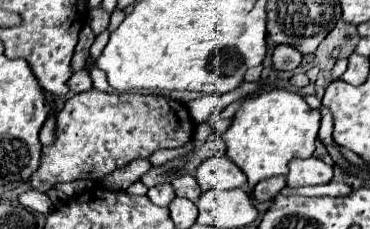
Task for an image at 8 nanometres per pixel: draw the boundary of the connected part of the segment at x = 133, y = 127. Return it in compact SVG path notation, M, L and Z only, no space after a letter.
M89 89L73 95L57 115L53 145L41 151L39 169L29 179L31 189L49 191L57 183L77 179L101 179L107 173L125 167L129 161L149 157L157 149L185 145L193 135L193 121L183 103L159 95L105 93Z

